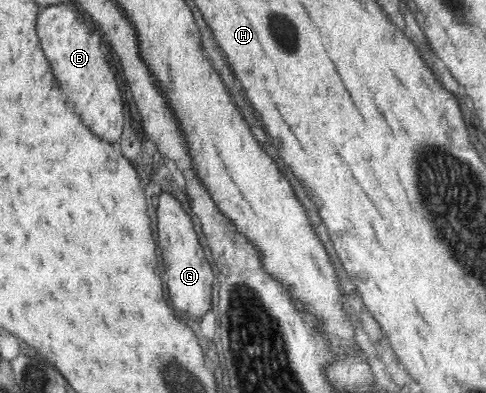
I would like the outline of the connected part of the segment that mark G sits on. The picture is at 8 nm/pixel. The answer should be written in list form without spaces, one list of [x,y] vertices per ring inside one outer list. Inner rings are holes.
[[[162,191],[158,196],[158,246],[163,266],[166,266],[166,286],[170,290],[170,301],[176,310],[186,311],[188,316],[201,320],[212,307],[212,284],[214,274],[204,257],[198,236],[192,227],[190,215],[170,192]]]

